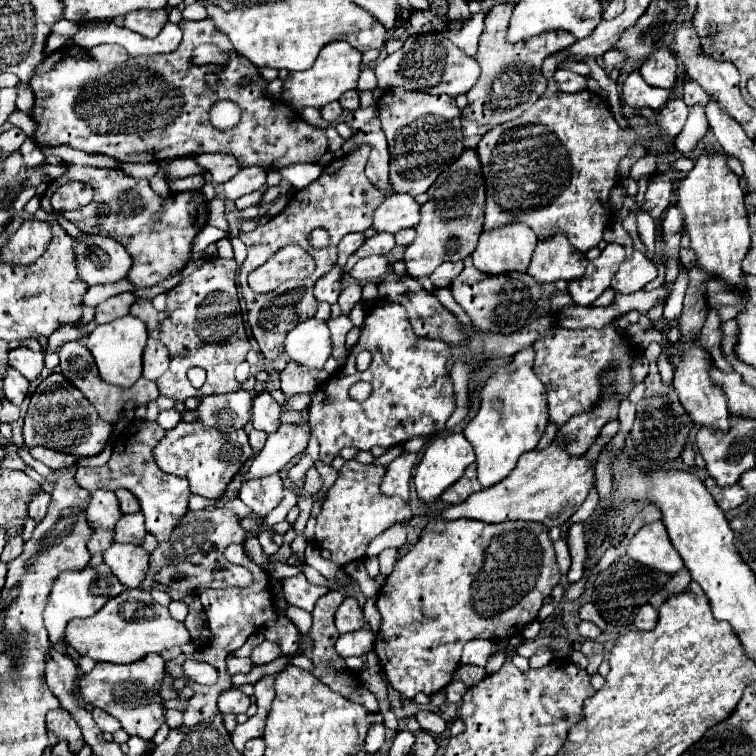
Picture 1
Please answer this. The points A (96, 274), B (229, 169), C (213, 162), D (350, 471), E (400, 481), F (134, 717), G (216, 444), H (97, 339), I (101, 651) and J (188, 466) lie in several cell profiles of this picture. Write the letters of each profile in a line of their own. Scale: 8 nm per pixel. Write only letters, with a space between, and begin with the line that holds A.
A
B C
D
E
F
G J
H
I

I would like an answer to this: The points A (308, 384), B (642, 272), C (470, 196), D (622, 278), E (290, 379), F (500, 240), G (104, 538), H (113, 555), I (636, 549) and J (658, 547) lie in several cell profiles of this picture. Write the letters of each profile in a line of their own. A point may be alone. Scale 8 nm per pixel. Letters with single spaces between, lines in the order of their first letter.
A E
B D
C
F
G
H
I J

